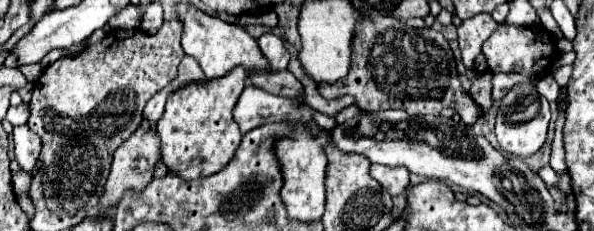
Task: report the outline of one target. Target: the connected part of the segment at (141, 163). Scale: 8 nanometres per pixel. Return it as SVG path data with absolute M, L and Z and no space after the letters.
M142 121L142 125L130 135L130 139L124 141L114 153L112 169L108 175L102 203L98 205L98 213L108 215L110 209L114 209L118 205L118 201L126 189L144 189L144 185L148 185L148 181L154 175L154 165L158 163L158 159L160 159L160 139L156 137L154 131L150 131L150 123Z

